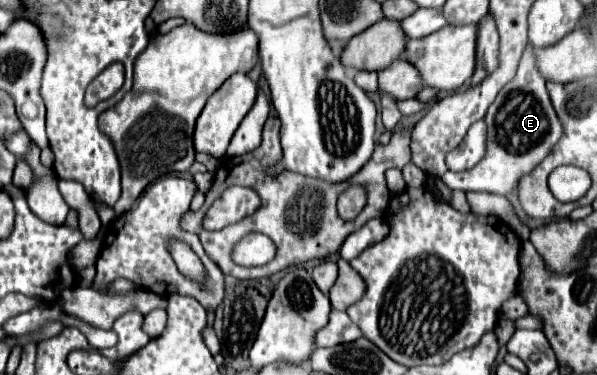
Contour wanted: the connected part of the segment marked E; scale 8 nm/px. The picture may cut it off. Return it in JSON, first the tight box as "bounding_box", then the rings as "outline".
{"bounding_box":[442,46,564,196],"outline":[[[532,46],[526,48],[516,78],[498,92],[484,120],[488,124],[488,130],[498,130],[488,132],[488,152],[484,160],[480,160],[480,164],[476,164],[476,168],[472,170],[446,172],[442,176],[442,182],[446,186],[470,188],[472,192],[508,196],[520,184],[520,178],[530,174],[552,152],[552,148],[564,134],[562,122],[558,120],[550,96],[546,92],[546,80],[536,72],[532,60]]]}

